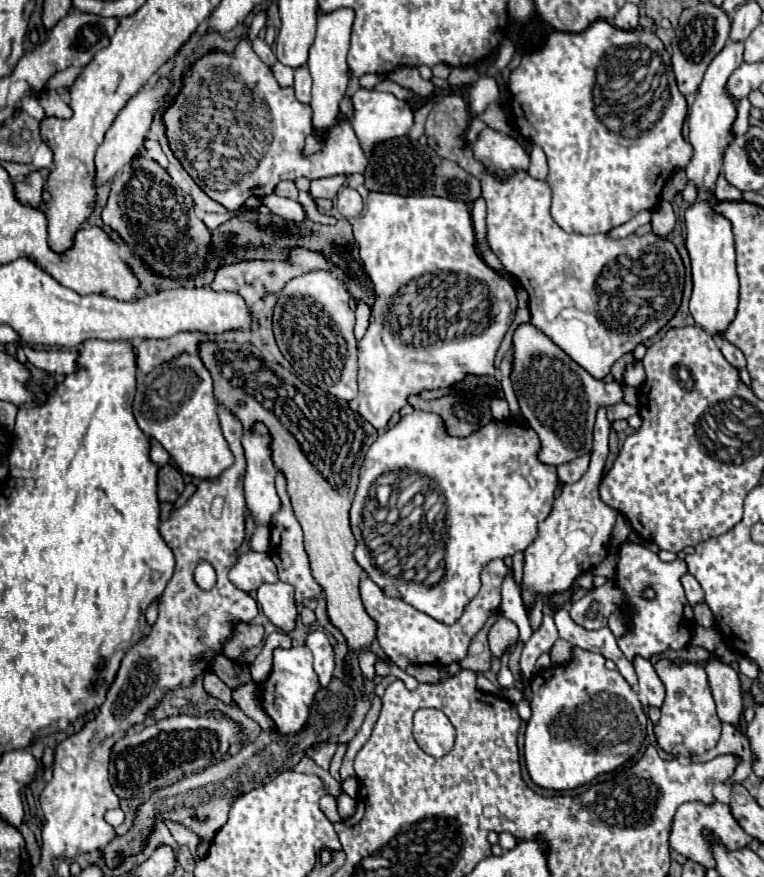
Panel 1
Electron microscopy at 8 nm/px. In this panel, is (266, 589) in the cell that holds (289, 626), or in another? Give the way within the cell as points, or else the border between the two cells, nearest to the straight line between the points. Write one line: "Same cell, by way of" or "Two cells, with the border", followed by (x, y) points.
Same cell, by way of (277, 608)

